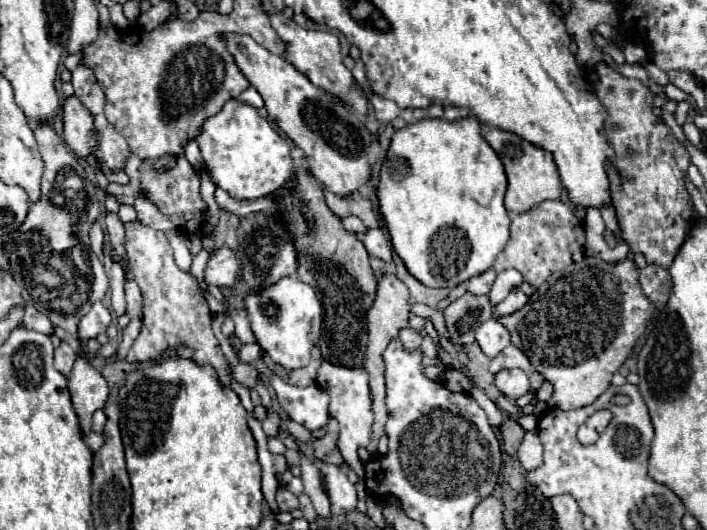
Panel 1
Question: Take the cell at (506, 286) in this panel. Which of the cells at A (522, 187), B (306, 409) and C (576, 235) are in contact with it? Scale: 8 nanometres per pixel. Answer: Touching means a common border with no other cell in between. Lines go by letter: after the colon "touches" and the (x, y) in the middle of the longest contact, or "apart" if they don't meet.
A: apart
B: apart
C: touches (515, 269)

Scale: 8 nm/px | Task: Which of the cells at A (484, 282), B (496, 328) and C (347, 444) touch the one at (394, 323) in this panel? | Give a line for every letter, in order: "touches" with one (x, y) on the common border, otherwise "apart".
A: apart
B: apart
C: touches (372, 402)

